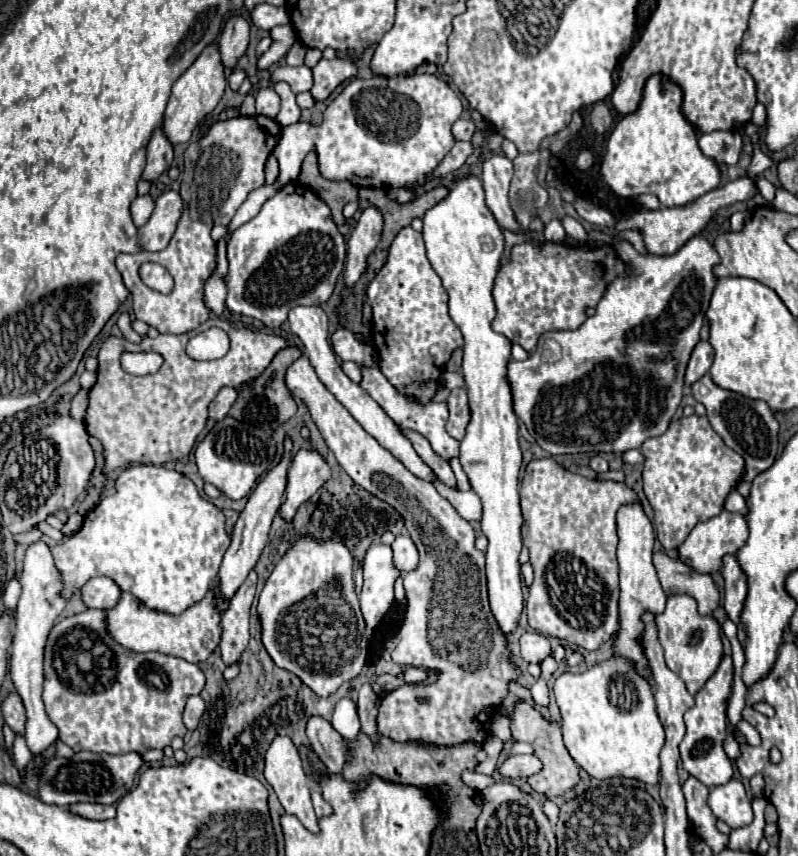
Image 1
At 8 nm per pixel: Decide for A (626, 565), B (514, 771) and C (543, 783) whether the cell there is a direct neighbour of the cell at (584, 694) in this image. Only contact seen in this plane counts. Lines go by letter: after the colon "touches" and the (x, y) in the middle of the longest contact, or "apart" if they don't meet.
A: touches (633, 665)
B: apart
C: touches (566, 747)

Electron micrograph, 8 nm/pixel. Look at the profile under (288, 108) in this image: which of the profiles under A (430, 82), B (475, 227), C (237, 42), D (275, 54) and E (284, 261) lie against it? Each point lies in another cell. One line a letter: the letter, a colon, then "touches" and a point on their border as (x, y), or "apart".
A: touches (290, 124)
B: apart
C: apart
D: apart
E: apart

